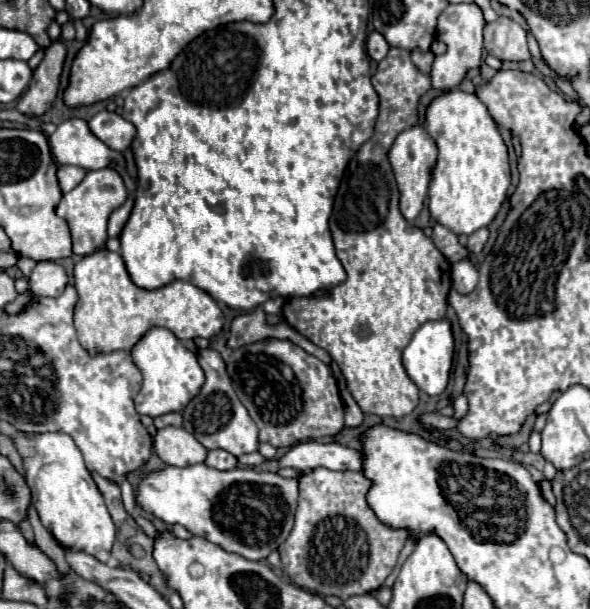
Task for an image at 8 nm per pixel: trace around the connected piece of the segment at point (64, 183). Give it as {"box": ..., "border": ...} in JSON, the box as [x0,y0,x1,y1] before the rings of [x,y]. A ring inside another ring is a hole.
{"box":[57,166,87,192],"border":[[[59,166],[57,170],[57,178],[59,178],[59,186],[63,192],[73,190],[83,178],[85,178],[87,170],[83,170],[81,166]]]}

